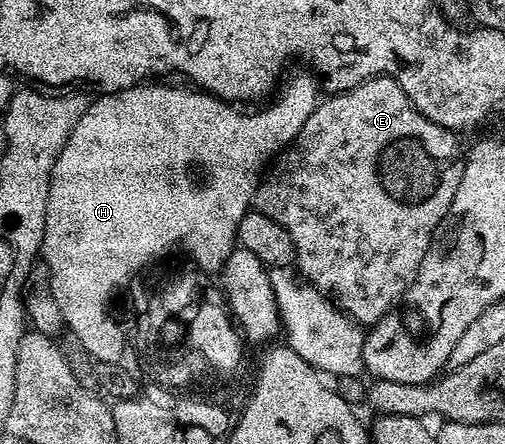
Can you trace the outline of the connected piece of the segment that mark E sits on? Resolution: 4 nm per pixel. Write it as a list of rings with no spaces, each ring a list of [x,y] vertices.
[[[373,76],[370,80],[352,86],[346,92],[327,95],[318,107],[312,110],[300,134],[296,134],[294,141],[286,145],[281,155],[273,161],[269,171],[261,177],[258,189],[254,192],[252,204],[260,214],[267,215],[272,221],[279,223],[291,235],[292,242],[295,244],[296,268],[301,279],[329,297],[350,320],[359,325],[373,326],[379,320],[389,317],[390,307],[402,295],[407,295],[411,280],[419,265],[422,264],[422,259],[425,258],[427,252],[431,251],[433,244],[430,243],[434,240],[434,231],[441,226],[445,216],[451,215],[452,198],[456,198],[464,163],[464,148],[462,152],[458,140],[459,137],[449,128],[424,118],[424,114],[416,111],[408,94],[404,94],[402,87],[391,76]]]

